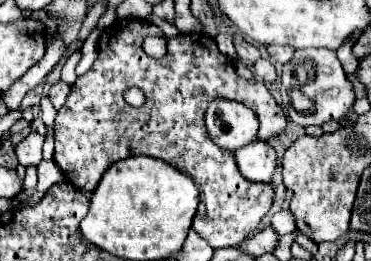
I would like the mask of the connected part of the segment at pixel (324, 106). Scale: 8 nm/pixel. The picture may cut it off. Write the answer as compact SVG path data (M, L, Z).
M296 50L292 58L294 60L284 64L280 84L282 104L288 110L288 118L300 126L322 126L328 120L344 118L352 110L354 92L336 54L332 50Z

